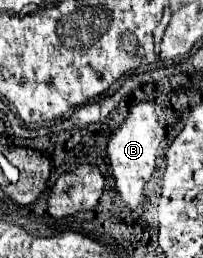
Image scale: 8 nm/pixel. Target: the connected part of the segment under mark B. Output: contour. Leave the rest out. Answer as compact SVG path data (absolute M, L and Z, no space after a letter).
M137 101L129 107L129 115L123 121L123 125L109 135L107 157L109 157L111 167L113 167L117 191L123 197L125 207L131 211L137 211L141 207L143 189L145 189L147 181L151 179L159 161L165 169L165 147L169 145L165 131L167 131L165 129L165 114L160 114L160 117L157 116L155 105L151 101Z

